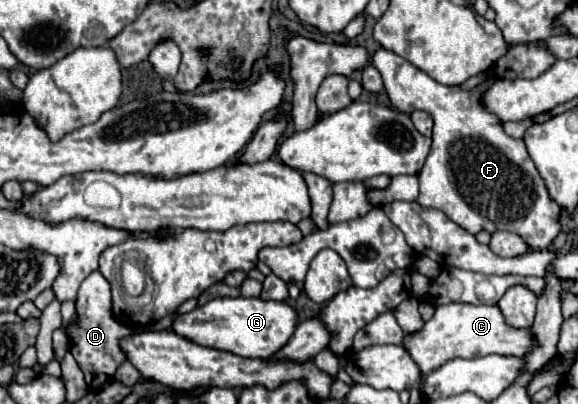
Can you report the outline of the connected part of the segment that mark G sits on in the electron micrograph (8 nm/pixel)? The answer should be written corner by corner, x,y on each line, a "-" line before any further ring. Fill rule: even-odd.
220,297
212,299
202,307
196,307
188,313
174,315
172,331
180,337
186,337
202,347
212,347
220,351
234,353
246,359
268,359
272,357
294,333
296,329
296,311
280,301
262,301
246,297

